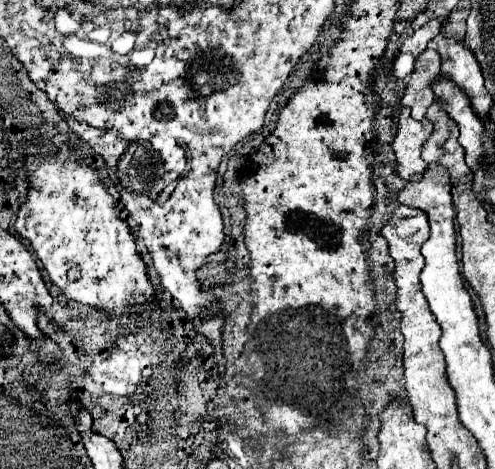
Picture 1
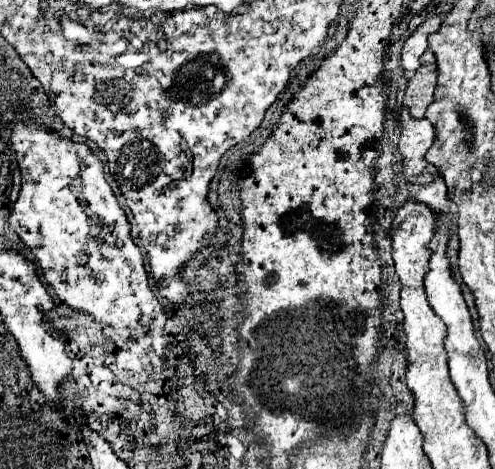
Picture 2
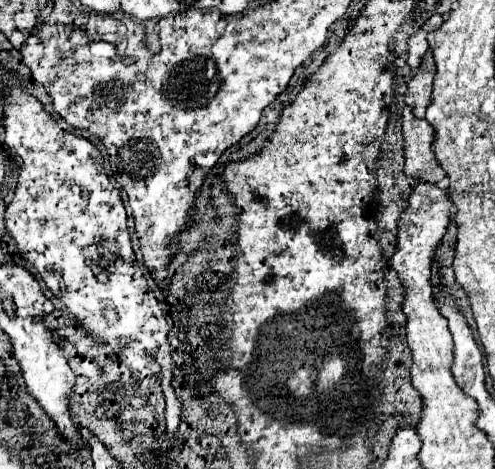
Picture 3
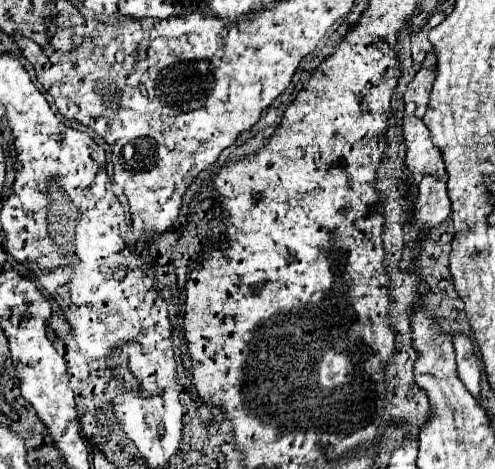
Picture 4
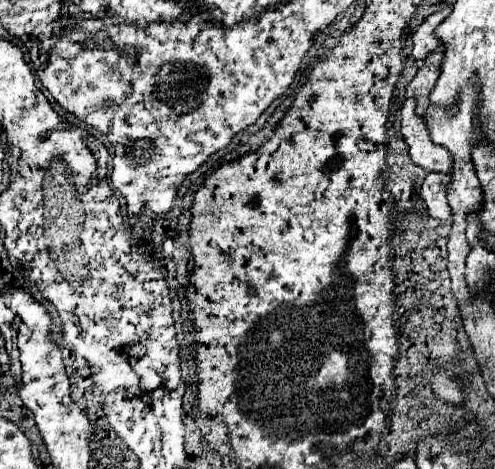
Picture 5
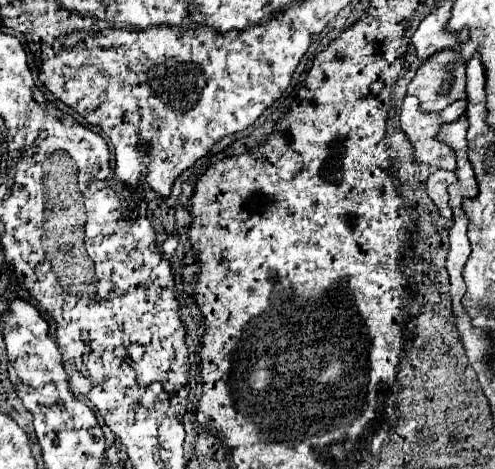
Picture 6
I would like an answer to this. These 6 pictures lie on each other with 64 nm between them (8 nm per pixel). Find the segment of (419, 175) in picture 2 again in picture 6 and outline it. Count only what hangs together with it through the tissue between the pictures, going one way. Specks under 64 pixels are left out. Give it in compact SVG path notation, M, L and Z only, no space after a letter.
M406 96L404 102L402 102L402 112L400 112L400 124L402 124L402 130L406 132L408 140L412 142L414 146L414 156L416 160L424 162L424 164L430 164L430 166L438 166L438 168L444 168L444 170L456 170L456 152L444 144L444 142L438 142L436 136L440 132L440 126L442 124L450 124L450 122L456 122L466 110L466 100L456 100L454 104L450 104L448 108L444 108L442 112L438 114L428 114L428 112L422 112L418 110L418 100L416 96Z

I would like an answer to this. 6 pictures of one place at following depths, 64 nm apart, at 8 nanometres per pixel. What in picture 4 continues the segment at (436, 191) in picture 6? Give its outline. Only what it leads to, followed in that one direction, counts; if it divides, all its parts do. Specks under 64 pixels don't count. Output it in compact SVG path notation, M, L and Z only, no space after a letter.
M424 176L418 184L416 202L416 224L418 226L438 226L450 218L450 200L446 194L446 178Z

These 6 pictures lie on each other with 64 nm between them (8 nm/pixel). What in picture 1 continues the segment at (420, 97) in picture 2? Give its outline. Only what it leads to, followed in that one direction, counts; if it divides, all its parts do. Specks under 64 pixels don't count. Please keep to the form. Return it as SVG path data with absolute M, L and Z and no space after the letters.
M424 50L420 58L416 60L412 78L406 86L406 94L402 98L402 104L412 110L414 120L422 120L426 114L426 108L434 102L432 84L436 76L440 74L440 56L436 50Z

